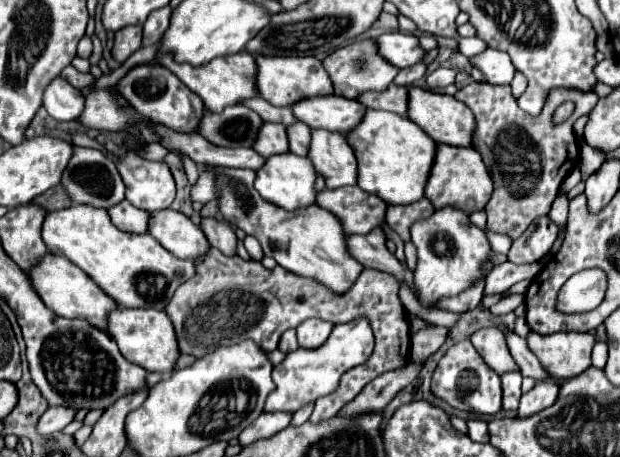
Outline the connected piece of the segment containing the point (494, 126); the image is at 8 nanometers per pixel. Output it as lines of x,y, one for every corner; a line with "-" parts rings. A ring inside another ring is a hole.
471,82
457,90
455,98
467,104
475,114
477,128
473,134
473,148
487,164
495,186
493,196
485,206
487,230
505,234
515,240
535,218
549,212
551,202
557,196
565,176
577,166
579,146
573,124
579,116
593,110
593,106
597,104
597,94
555,88
551,90
551,94
547,94
547,102
539,116
529,116
517,106
517,98
511,94
511,86
-
565,100
571,100
575,104
575,112
561,126
553,126
551,114

